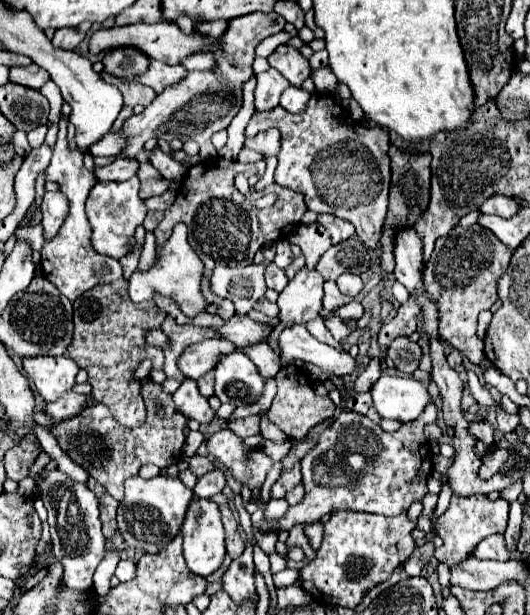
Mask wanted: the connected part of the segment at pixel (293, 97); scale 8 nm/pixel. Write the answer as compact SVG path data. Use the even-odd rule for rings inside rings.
M289 86L289 90L285 90L281 94L279 106L289 110L289 112L297 112L297 110L305 108L305 98L309 98L309 92L305 92L301 88L295 88L295 86Z

